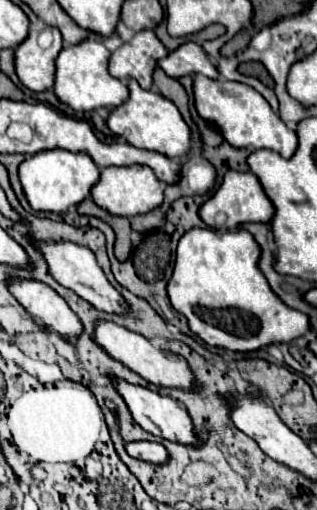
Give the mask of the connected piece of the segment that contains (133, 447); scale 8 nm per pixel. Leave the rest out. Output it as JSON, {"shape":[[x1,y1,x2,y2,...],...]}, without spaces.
{"shape":[[129,441,129,443,125,443,125,449,131,457,141,459,141,461,149,461,155,465,165,463,169,457,167,451,163,449,163,445,155,443,155,441]]}

